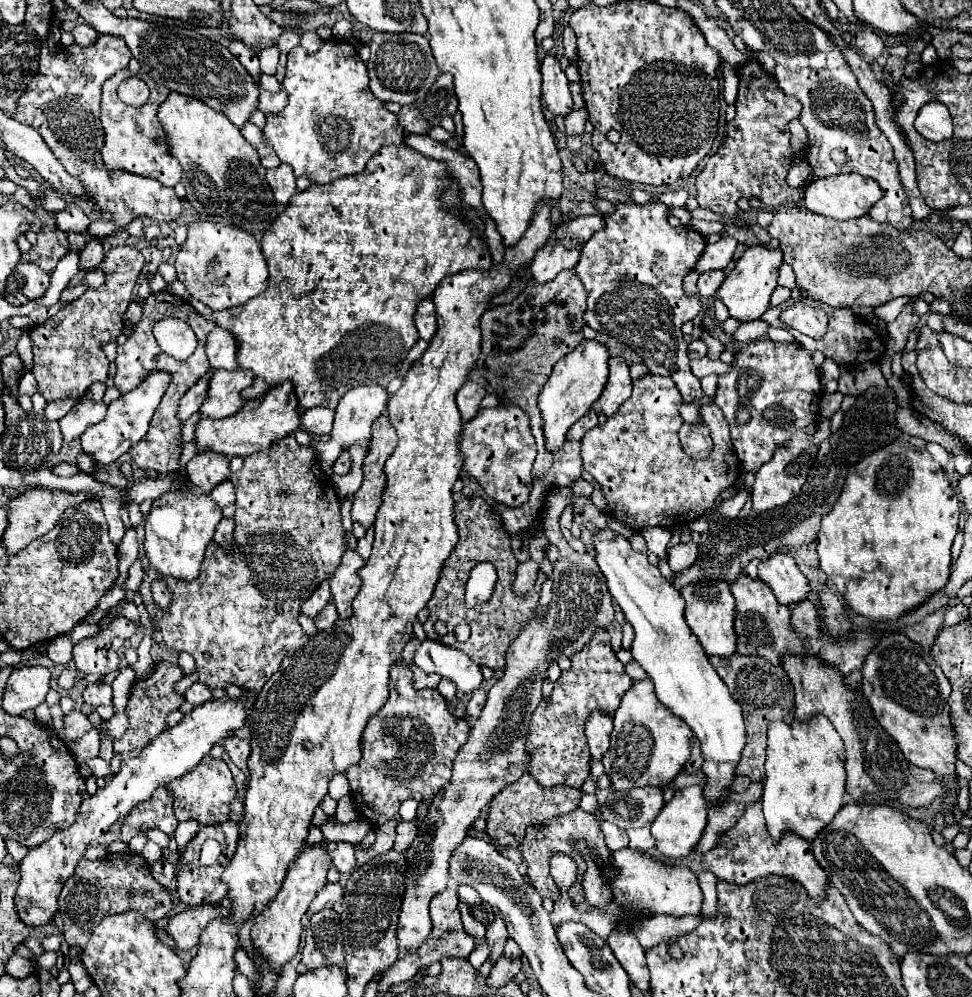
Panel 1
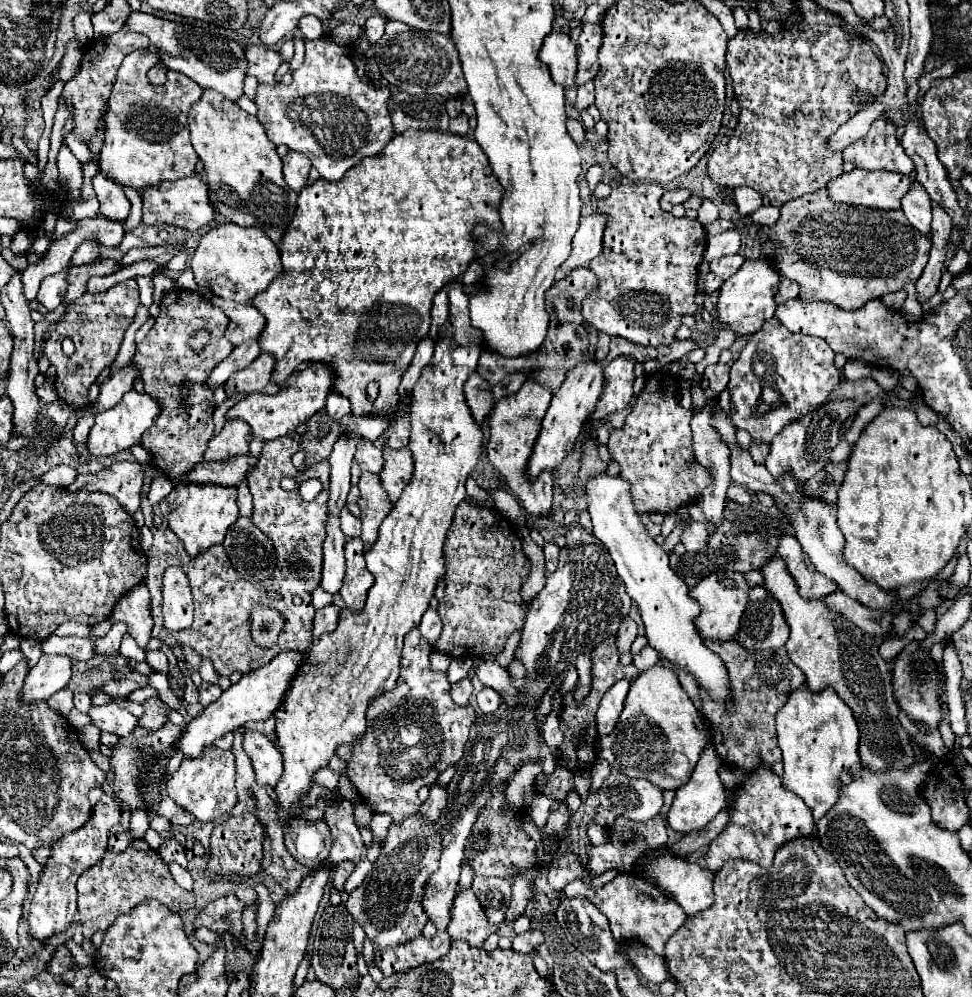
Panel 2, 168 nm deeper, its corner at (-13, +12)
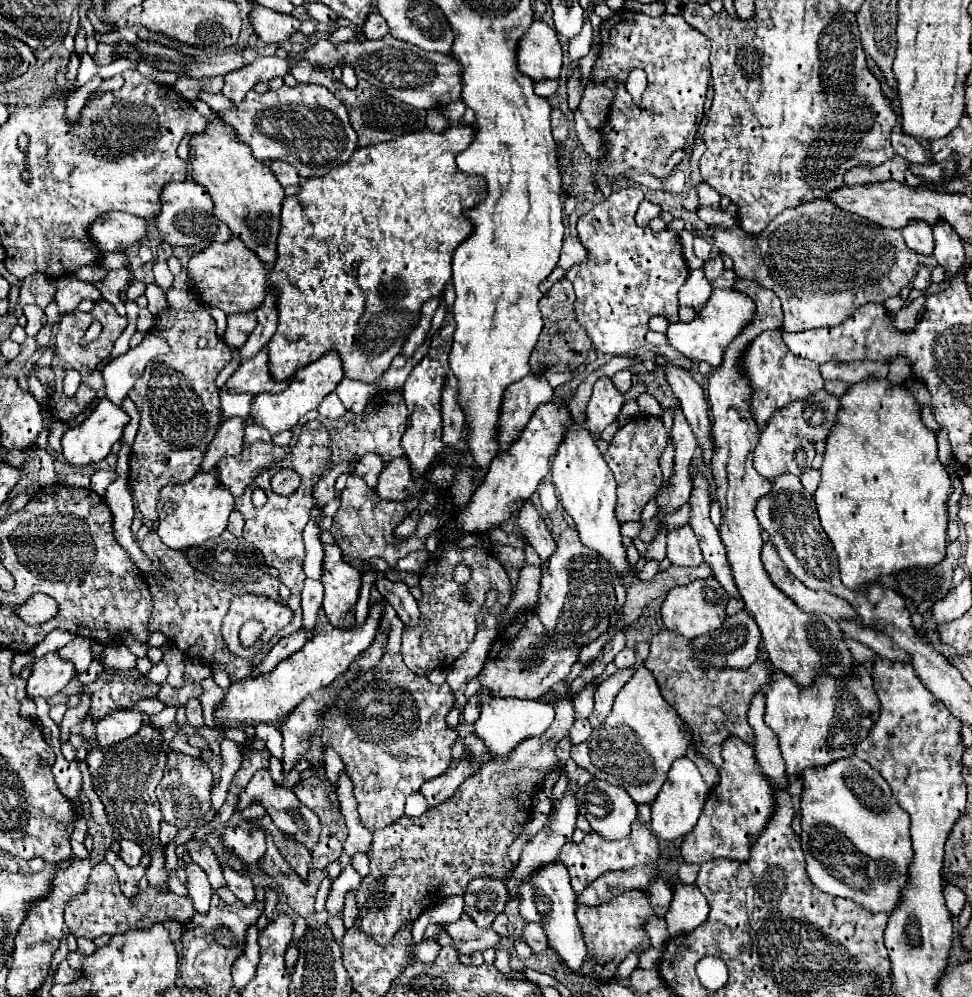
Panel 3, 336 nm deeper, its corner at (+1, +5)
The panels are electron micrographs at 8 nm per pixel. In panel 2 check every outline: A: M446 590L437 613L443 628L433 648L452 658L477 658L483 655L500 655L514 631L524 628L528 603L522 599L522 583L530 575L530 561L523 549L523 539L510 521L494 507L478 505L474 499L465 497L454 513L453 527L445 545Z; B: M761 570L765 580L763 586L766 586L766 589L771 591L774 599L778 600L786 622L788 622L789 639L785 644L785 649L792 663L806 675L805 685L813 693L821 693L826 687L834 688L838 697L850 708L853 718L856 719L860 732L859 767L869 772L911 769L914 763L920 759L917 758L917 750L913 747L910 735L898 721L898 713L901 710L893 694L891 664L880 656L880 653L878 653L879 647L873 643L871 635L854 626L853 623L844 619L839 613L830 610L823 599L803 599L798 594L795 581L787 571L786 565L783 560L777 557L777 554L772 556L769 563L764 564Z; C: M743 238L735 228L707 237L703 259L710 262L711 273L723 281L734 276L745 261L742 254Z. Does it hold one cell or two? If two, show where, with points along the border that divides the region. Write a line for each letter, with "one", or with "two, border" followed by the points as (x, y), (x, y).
A: one
B: one
C: two, border (741, 253), (724, 255), (710, 262)

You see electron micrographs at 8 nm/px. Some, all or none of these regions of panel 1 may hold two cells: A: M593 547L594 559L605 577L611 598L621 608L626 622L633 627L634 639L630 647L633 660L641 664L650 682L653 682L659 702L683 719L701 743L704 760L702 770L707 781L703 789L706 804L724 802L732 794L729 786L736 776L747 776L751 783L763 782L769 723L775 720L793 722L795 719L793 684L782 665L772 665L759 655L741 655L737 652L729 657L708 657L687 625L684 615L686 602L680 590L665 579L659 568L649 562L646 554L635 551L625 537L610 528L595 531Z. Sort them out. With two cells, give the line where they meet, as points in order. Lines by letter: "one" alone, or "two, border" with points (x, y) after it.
A: two, border (709, 657), (710, 664), (741, 708), (745, 743), (735, 767), (736, 775)

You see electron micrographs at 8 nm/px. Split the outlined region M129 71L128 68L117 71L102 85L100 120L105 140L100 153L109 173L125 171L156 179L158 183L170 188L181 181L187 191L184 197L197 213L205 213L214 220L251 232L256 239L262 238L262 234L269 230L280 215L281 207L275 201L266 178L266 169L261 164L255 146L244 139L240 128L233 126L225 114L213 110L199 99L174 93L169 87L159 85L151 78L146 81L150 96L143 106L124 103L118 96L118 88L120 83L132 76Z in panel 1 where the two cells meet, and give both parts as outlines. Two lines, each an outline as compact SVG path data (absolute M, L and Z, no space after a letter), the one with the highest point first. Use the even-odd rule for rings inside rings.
M128 68L117 71L102 85L100 120L105 140L100 151L101 158L109 173L125 171L132 175L156 179L165 187L173 188L181 181L182 168L181 164L170 154L168 135L157 116L159 106L171 94L172 89L159 85L150 78L146 81L150 89L147 102L143 106L126 104L118 96L118 88L120 83L132 76L129 71Z
M174 92L159 106L157 116L168 135L171 156L181 164L181 182L187 191L184 197L193 209L251 232L256 239L262 238L280 215L281 207L275 201L257 149L244 139L240 128L199 99Z

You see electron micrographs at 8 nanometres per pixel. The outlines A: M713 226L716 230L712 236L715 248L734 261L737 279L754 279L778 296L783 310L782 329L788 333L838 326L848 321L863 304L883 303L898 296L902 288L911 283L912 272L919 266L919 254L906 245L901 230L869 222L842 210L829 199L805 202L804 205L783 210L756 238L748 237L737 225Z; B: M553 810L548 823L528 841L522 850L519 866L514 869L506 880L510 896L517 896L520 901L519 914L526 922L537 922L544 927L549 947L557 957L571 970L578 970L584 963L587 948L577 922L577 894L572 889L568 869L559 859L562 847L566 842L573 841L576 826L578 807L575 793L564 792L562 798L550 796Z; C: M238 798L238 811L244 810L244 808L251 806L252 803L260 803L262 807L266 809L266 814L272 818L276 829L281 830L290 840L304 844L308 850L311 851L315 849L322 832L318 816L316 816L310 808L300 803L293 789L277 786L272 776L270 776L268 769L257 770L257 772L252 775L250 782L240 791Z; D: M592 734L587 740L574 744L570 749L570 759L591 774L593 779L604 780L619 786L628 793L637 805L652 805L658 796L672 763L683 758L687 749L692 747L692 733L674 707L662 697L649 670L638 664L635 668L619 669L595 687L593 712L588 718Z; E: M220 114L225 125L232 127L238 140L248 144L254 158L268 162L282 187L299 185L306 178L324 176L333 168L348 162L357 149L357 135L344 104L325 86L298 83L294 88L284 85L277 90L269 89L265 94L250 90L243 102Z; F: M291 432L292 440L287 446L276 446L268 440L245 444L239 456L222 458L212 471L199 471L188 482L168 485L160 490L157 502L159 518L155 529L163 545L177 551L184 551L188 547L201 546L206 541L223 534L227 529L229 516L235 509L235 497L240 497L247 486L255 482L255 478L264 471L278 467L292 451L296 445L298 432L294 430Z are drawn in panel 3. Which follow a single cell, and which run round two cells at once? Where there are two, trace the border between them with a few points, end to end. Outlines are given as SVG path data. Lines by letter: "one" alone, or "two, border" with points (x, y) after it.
A: one
B: two, border (558, 859), (542, 863), (524, 878), (516, 887), (516, 895)
C: one
D: two, border (635, 668), (632, 675), (615, 694), (611, 708), (605, 718), (593, 728)
E: two, border (268, 162), (274, 159), (286, 161), (297, 171), (302, 179)
F: two, border (217, 467), (219, 481), (235, 496)

